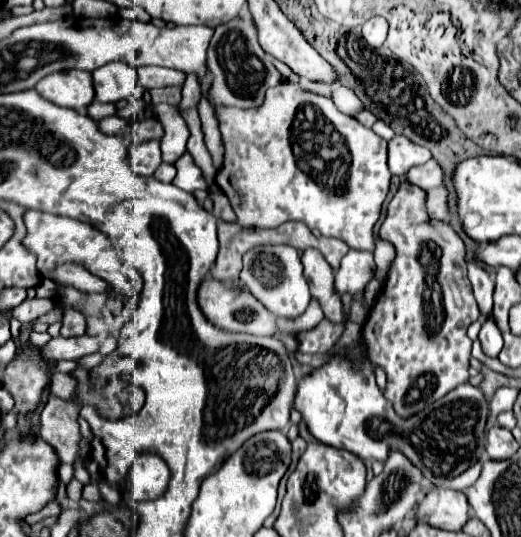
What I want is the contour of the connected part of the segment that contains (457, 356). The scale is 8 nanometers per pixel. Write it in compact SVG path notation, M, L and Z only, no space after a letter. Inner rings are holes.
M402 180L396 196L388 206L386 220L380 228L380 236L396 246L396 258L376 298L368 320L364 324L362 336L366 342L366 354L374 368L382 366L388 374L388 384L384 396L392 402L400 418L410 418L422 412L428 404L440 400L444 394L454 390L458 384L468 382L468 360L472 340L466 336L470 322L478 320L478 304L470 292L470 280L466 276L466 248L460 236L446 222L436 222L426 216L424 190L414 188Z

